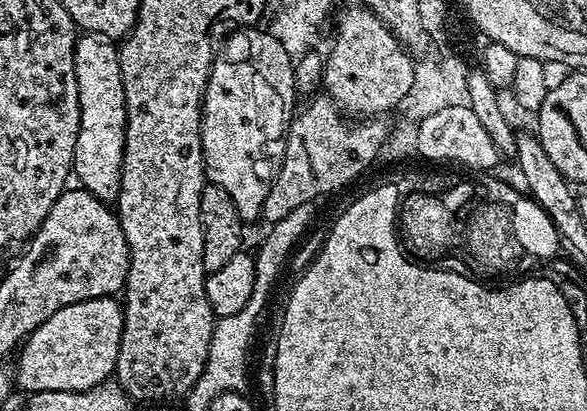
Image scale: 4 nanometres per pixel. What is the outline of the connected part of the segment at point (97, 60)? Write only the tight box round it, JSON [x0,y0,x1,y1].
[72,35,125,202]

